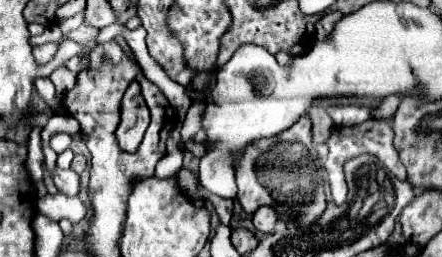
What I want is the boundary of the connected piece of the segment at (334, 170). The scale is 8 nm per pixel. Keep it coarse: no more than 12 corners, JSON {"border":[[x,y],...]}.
{"border":[[369,120],[335,128],[325,170],[331,196],[343,204],[343,164],[375,154],[399,180],[405,166],[393,148],[391,122]]}

